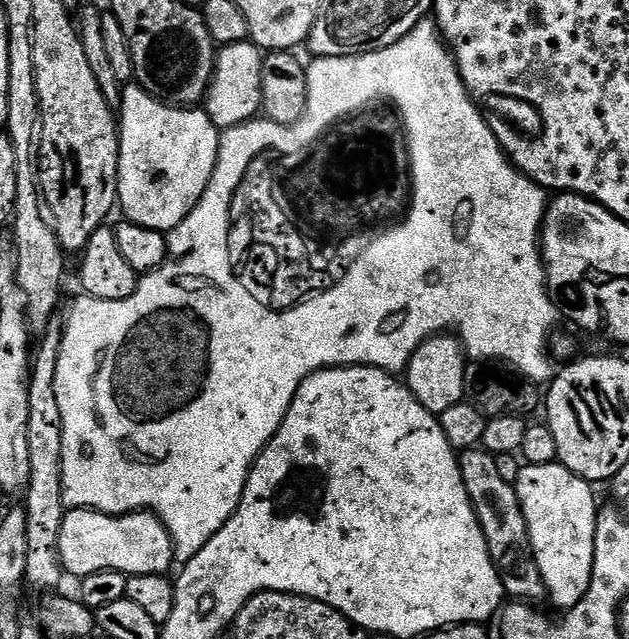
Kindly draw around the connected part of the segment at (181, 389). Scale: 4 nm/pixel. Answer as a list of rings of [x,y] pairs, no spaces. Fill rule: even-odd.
[[[430,20],[420,21],[416,24],[416,28],[412,28],[412,32],[408,32],[408,36],[404,36],[399,42],[392,44],[388,48],[377,50],[371,54],[357,54],[356,56],[348,56],[347,58],[315,57],[313,61],[314,63],[309,63],[306,71],[308,96],[306,97],[306,107],[300,116],[300,120],[296,120],[290,126],[265,120],[251,120],[239,126],[234,126],[230,130],[221,131],[218,140],[218,163],[214,166],[214,174],[210,178],[210,183],[204,192],[204,196],[194,205],[189,216],[187,216],[177,228],[169,231],[166,244],[166,261],[161,262],[160,265],[150,271],[149,274],[144,274],[139,277],[136,292],[132,292],[132,296],[128,296],[124,300],[100,300],[99,298],[91,298],[89,296],[78,296],[78,299],[74,302],[74,307],[70,310],[70,315],[65,315],[64,318],[62,343],[60,344],[60,360],[56,364],[56,400],[60,403],[60,416],[64,416],[62,495],[66,501],[66,505],[71,510],[99,510],[101,514],[133,514],[135,512],[146,511],[157,514],[160,521],[166,526],[167,532],[170,533],[170,539],[174,542],[175,559],[182,564],[185,564],[188,560],[192,560],[192,556],[196,556],[196,552],[200,552],[200,548],[204,548],[204,544],[208,544],[208,540],[212,540],[212,536],[216,536],[216,532],[220,532],[220,528],[224,528],[224,524],[227,520],[234,515],[236,508],[242,502],[242,493],[246,487],[246,481],[250,475],[251,468],[254,466],[254,462],[260,456],[260,452],[263,448],[270,443],[275,432],[280,428],[280,424],[284,420],[284,416],[292,404],[295,392],[298,391],[300,384],[309,374],[315,374],[317,370],[324,370],[332,366],[375,366],[377,370],[402,372],[410,365],[412,356],[421,342],[427,342],[427,340],[433,338],[434,335],[451,330],[456,335],[458,341],[461,342],[463,351],[465,351],[471,359],[501,360],[507,367],[513,368],[517,373],[521,374],[523,378],[530,378],[533,382],[539,384],[549,383],[552,378],[552,369],[550,370],[552,354],[548,347],[551,345],[552,335],[555,333],[555,331],[553,332],[554,325],[557,324],[558,318],[560,319],[560,311],[554,299],[550,297],[550,290],[546,286],[546,267],[542,261],[542,251],[540,249],[542,217],[546,214],[548,194],[542,187],[536,185],[529,176],[521,174],[520,171],[510,163],[505,152],[502,151],[502,146],[496,140],[492,128],[488,128],[488,124],[484,120],[484,116],[481,110],[479,110],[477,102],[475,102],[474,99],[471,98],[470,93],[466,91],[466,85],[462,83],[462,77],[458,75],[458,64],[454,60],[453,53],[444,45],[443,39],[438,33],[437,25]],[[378,94],[386,94],[386,98],[394,98],[394,102],[398,102],[398,106],[402,106],[402,114],[406,114],[406,122],[410,122],[410,146],[414,146],[414,178],[418,178],[418,202],[414,202],[414,214],[410,214],[410,222],[406,222],[406,226],[402,226],[402,230],[394,230],[394,234],[386,234],[386,238],[378,238],[378,242],[374,242],[374,246],[370,246],[370,250],[366,250],[366,254],[362,254],[360,250],[352,248],[352,242],[354,242],[354,238],[358,236],[360,231],[350,222],[350,218],[346,216],[346,214],[348,214],[346,208],[340,206],[340,194],[336,194],[336,190],[334,190],[334,168],[336,168],[336,164],[334,164],[334,152],[336,152],[347,139],[344,136],[344,124],[340,124],[340,122],[336,122],[336,120],[332,120],[332,118],[338,118],[338,114],[346,114],[346,110],[354,110],[354,106],[358,106],[358,102],[366,102],[366,98],[378,98]],[[266,146],[278,146],[278,150],[290,150],[290,152],[288,152],[288,154],[286,154],[286,152],[274,152],[274,154],[268,152],[268,160],[260,160],[258,166],[254,166],[254,168],[250,170],[248,180],[246,180],[246,184],[244,184],[244,192],[250,196],[250,214],[242,214],[242,216],[252,216],[250,220],[256,220],[256,224],[252,224],[252,226],[256,226],[256,236],[260,236],[260,240],[258,240],[260,248],[256,248],[256,250],[252,252],[252,260],[250,260],[250,264],[248,264],[248,268],[246,268],[244,282],[246,282],[246,286],[248,286],[248,290],[250,290],[252,294],[258,294],[258,298],[260,298],[260,300],[266,300],[268,306],[278,308],[278,318],[274,318],[274,314],[266,314],[266,310],[262,310],[262,306],[258,306],[258,302],[254,302],[254,298],[250,298],[250,294],[246,294],[246,290],[242,290],[242,286],[238,286],[238,282],[234,282],[234,278],[240,278],[240,262],[248,256],[248,240],[246,240],[246,238],[240,238],[240,234],[232,234],[232,230],[226,228],[226,206],[230,206],[230,190],[234,190],[234,186],[238,186],[238,178],[242,178],[242,170],[246,170],[246,162],[250,162],[250,158],[254,158],[254,154],[258,154],[258,150],[266,150]],[[264,244],[278,244],[282,250],[290,250],[290,252],[294,252],[294,254],[300,254],[300,256],[302,256],[304,260],[308,260],[310,264],[318,264],[324,272],[344,272],[346,282],[342,282],[342,286],[338,286],[338,290],[330,290],[330,294],[326,294],[326,298],[324,298],[322,292],[320,292],[320,288],[310,280],[310,276],[308,276],[306,272],[302,272],[300,268],[288,266],[286,262],[278,260],[270,248],[264,248]],[[274,268],[280,270],[280,272],[284,272],[284,274],[288,274],[288,276],[294,276],[294,278],[312,294],[312,300],[314,300],[314,320],[310,320],[310,322],[306,322],[306,324],[302,326],[302,322],[306,320],[304,304],[302,304],[302,300],[300,300],[296,288],[294,288],[292,284],[288,284],[284,278],[276,276],[276,274],[274,274],[274,298],[272,298],[272,270],[274,270]]]

